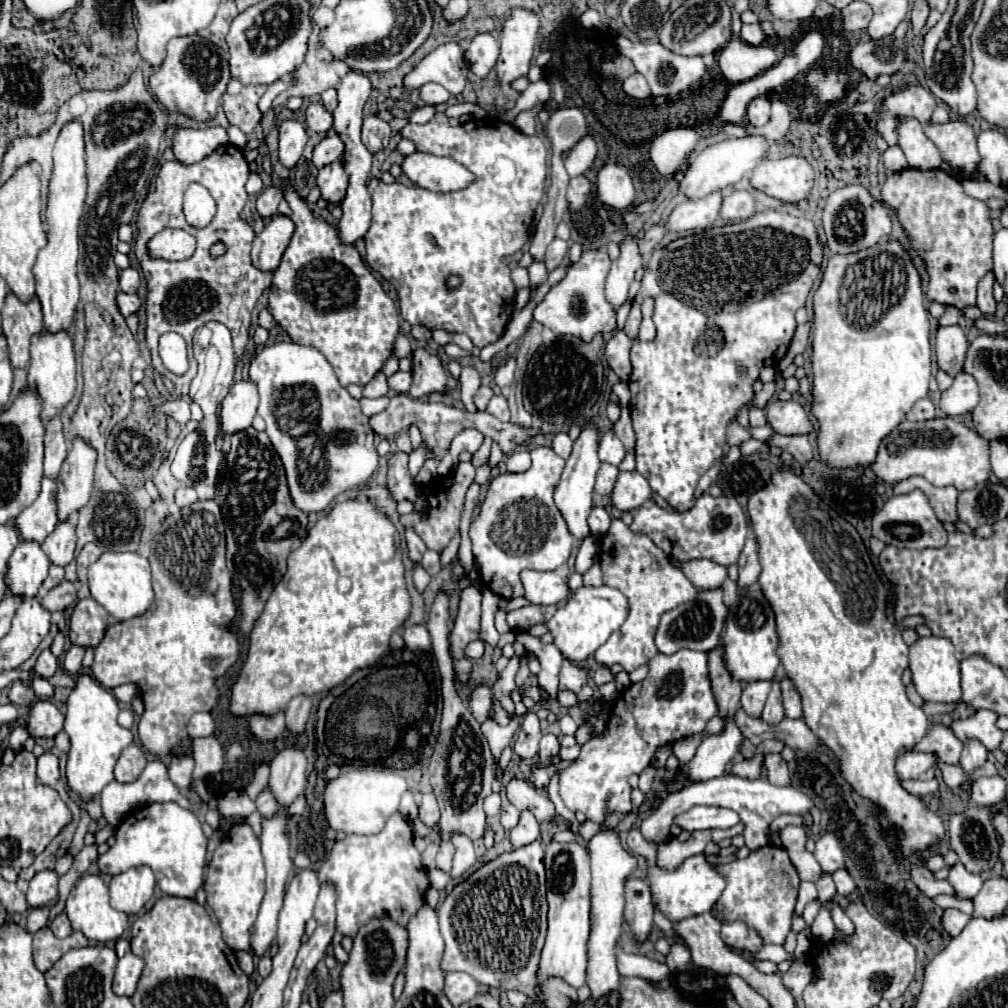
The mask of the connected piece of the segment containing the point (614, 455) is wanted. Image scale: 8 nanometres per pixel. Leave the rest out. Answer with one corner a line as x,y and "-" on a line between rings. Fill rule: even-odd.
606,431
598,443
598,457
600,461
612,463
612,465
620,465
620,461
624,459
626,449
622,445
622,441
614,435
614,431

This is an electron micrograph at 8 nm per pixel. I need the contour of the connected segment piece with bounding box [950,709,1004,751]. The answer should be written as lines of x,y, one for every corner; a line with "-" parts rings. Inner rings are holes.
982,709
966,719
954,719
950,729
954,731
954,735
958,735
962,743
966,743
966,739
978,739
986,749
994,751
1004,737
1004,731
1000,731
994,723
996,717
998,715
994,711

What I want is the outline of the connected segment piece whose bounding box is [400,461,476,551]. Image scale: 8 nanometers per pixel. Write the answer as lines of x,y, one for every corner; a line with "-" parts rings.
470,461
460,463
460,467
456,469
454,475
438,479
438,481
430,483
428,487
424,487
424,497
426,497
428,507
424,511
414,509
408,515
400,515
400,523
404,525
404,529
414,529
422,537
422,541
426,543
428,549
442,551
450,543
450,539
458,533
460,513
462,513
462,507
464,507
464,495
466,495
468,487
474,483
474,473
476,473
476,469

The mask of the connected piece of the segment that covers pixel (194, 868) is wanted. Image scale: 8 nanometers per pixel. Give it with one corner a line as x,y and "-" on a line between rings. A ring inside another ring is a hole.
152,803
136,813
134,823
120,825
116,829
116,843
104,855
98,857
98,867
102,873
118,875
132,867
148,865
156,875
158,887
166,895
194,897
196,889
200,889
204,883
204,859
206,837
202,833
198,817
192,811
182,809
178,803
-
192,853
198,853
198,857
194,859

